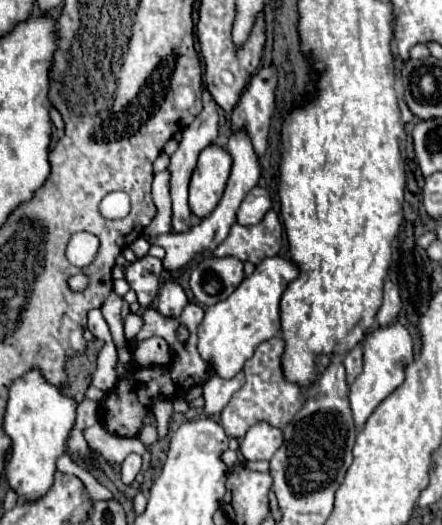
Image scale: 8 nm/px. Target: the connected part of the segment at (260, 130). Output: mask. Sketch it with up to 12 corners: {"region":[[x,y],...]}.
{"region":[[260,68],[230,118],[258,158],[268,146],[278,72]]}

